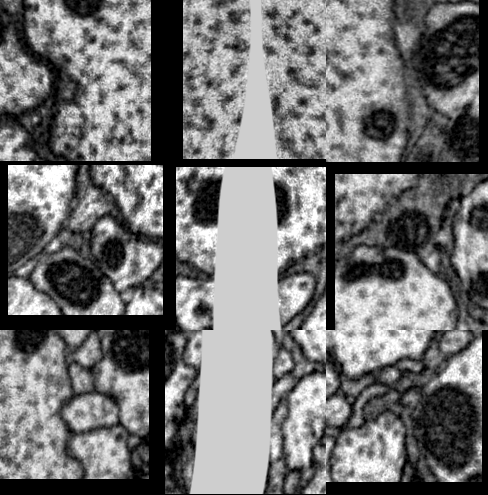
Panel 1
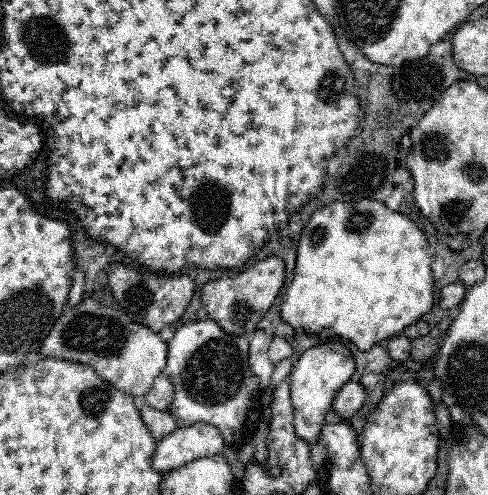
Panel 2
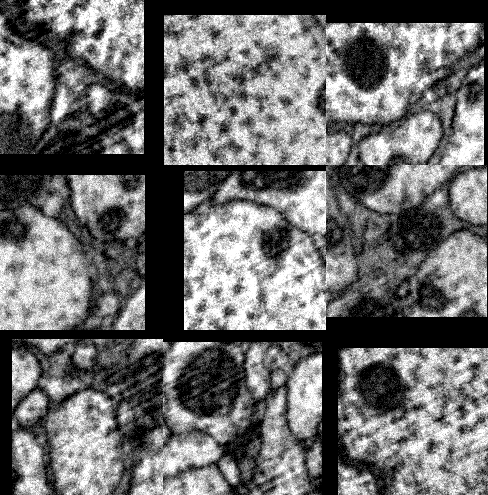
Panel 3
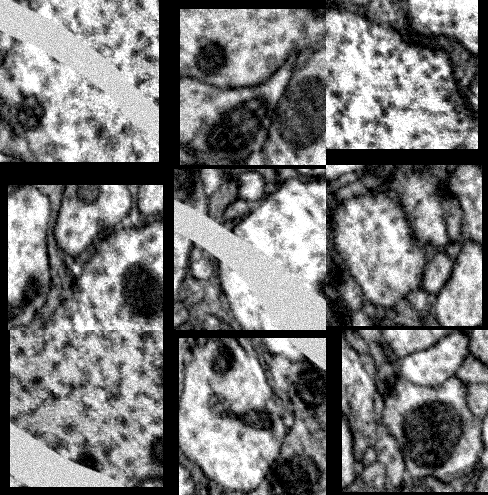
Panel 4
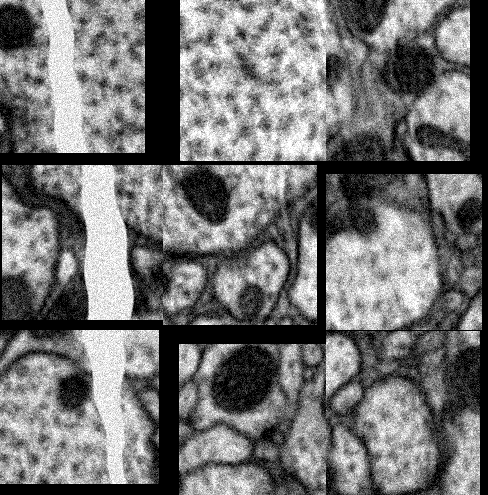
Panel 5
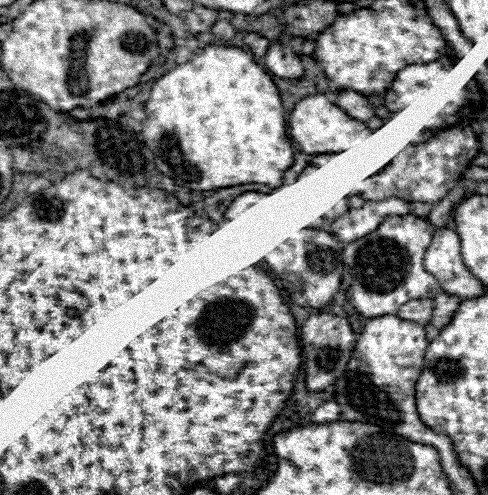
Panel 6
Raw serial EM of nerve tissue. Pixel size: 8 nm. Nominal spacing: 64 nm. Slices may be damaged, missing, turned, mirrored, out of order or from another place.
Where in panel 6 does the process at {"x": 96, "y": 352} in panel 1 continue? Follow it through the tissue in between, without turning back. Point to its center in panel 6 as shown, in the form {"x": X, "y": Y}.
{"x": 421, "y": 310}

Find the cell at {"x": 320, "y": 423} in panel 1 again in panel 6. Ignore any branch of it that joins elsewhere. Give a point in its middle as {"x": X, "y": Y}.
{"x": 317, "y": 124}

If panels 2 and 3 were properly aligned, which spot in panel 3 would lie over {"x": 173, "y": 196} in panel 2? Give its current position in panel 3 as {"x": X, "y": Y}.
{"x": 331, "y": 53}

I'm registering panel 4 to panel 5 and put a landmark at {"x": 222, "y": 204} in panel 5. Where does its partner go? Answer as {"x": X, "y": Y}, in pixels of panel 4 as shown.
{"x": 130, "y": 287}

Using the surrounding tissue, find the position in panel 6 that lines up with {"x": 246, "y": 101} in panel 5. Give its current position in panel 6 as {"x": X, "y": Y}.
{"x": 107, "y": 303}

